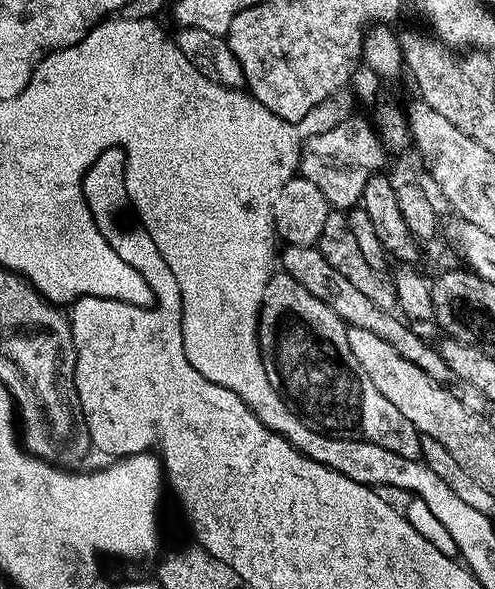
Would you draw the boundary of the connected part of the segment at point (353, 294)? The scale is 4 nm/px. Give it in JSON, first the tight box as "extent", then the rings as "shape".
{"extent":[279,244,451,382],"shape":[[[285,244],[282,249],[282,252],[281,249],[279,252],[279,264],[283,271],[291,274],[291,278],[295,278],[303,286],[307,286],[307,290],[311,290],[311,294],[315,294],[315,298],[331,305],[335,314],[339,314],[339,318],[345,321],[346,325],[354,328],[366,328],[379,334],[379,338],[391,342],[391,346],[395,346],[395,350],[399,350],[399,354],[403,354],[403,358],[415,362],[415,366],[419,366],[419,370],[423,370],[434,380],[445,382],[450,379],[451,373],[448,364],[438,349],[432,343],[426,342],[419,334],[415,334],[412,327],[400,315],[379,308],[375,302],[371,302],[371,298],[367,298],[367,294],[363,294],[357,287],[351,286],[351,282],[347,282],[347,278],[343,278],[343,274],[339,274],[339,270],[335,270],[335,266],[331,266],[331,262],[327,262],[327,258],[323,258],[320,248],[312,244],[307,246]]]}

